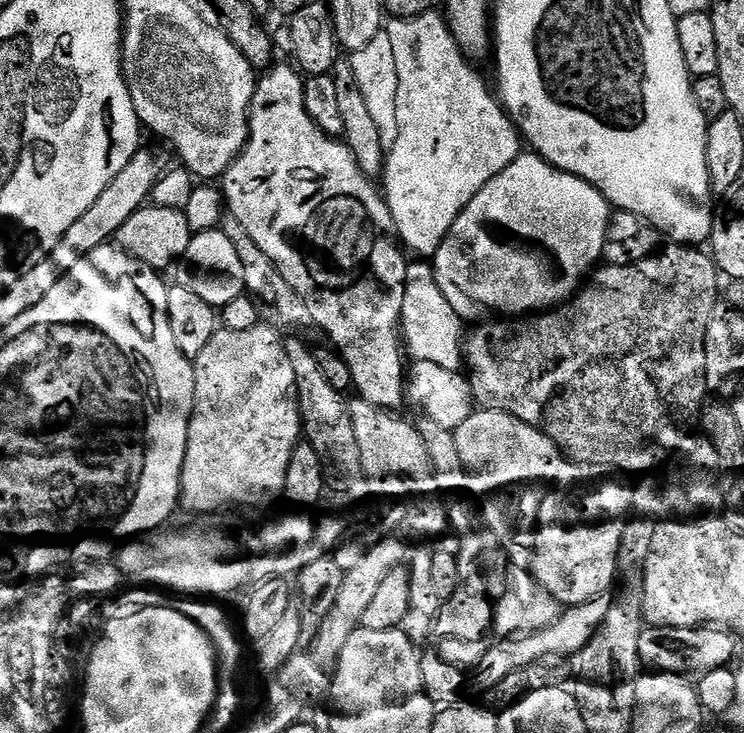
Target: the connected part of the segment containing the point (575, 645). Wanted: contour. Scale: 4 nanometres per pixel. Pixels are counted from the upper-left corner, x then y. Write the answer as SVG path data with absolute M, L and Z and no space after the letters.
M601 598L591 600L589 604L573 604L565 607L560 613L560 621L553 628L547 628L545 632L537 632L535 635L521 635L519 638L500 638L493 643L487 659L492 662L489 670L489 681L492 684L502 682L514 670L522 670L531 664L547 661L547 656L577 656L594 638L596 631L602 626L606 614L610 610L612 600Z

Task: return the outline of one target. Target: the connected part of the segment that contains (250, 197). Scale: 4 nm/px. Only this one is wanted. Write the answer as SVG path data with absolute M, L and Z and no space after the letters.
M291 63L280 64L267 69L257 79L256 94L252 99L252 115L248 118L249 138L248 145L241 152L240 157L235 160L225 171L222 177L222 191L227 211L234 218L242 222L243 227L263 251L274 262L274 266L281 271L283 278L290 282L290 286L306 302L313 315L313 322L317 329L321 328L326 335L332 339L331 347L340 353L350 366L352 375L352 386L357 397L370 402L374 406L384 408L387 412L399 413L400 407L406 404L406 364L404 368L405 353L402 351L402 329L400 319L402 318L402 298L406 298L406 270L410 260L402 247L397 234L396 223L388 209L388 202L384 199L383 191L376 188L371 179L364 175L358 166L354 154L348 145L341 142L335 136L328 136L316 125L314 118L304 105L304 81L305 77Z

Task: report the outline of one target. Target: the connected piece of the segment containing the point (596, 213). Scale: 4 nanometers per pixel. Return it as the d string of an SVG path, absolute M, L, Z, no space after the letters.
M522 154L514 162L510 162L510 166L506 166L506 170L502 170L502 174L498 174L498 178L486 182L486 186L482 186L482 190L478 190L478 194L474 194L470 206L466 206L466 210L462 210L462 214L458 214L454 226L450 226L450 234L446 234L442 246L434 257L436 281L442 294L446 294L446 302L450 302L450 306L454 306L454 310L462 318L468 318L468 315L475 310L476 304L488 312L496 312L492 314L500 318L524 318L529 314L539 314L558 308L560 305L568 303L580 291L586 277L601 263L606 246L609 219L608 199L594 185L587 184L582 178L564 172L553 164L547 164L543 156Z

